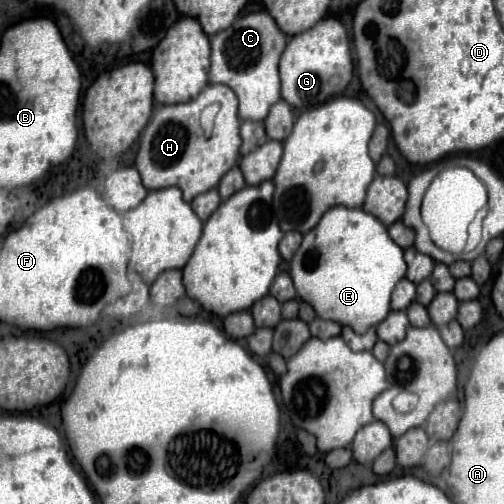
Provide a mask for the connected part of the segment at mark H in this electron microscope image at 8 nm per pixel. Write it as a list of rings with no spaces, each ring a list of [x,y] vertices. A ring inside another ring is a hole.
[[[208,84],[194,100],[174,106],[158,106],[140,136],[140,148],[136,154],[136,170],[142,176],[146,190],[176,186],[182,190],[184,200],[192,202],[202,192],[218,186],[220,178],[236,164],[240,148],[240,118],[234,92],[224,84]],[[208,104],[220,104],[220,112],[214,122],[210,138],[204,136],[200,126],[200,112]]]

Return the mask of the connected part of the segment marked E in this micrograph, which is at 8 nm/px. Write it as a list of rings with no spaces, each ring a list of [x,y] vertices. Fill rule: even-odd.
[[[332,206],[320,222],[304,236],[300,248],[290,260],[290,276],[298,296],[308,302],[316,314],[324,320],[334,320],[342,326],[350,326],[356,334],[364,334],[368,326],[380,324],[390,312],[390,294],[394,286],[404,278],[406,262],[402,258],[402,248],[396,246],[386,226],[376,220],[372,214],[360,208]]]

